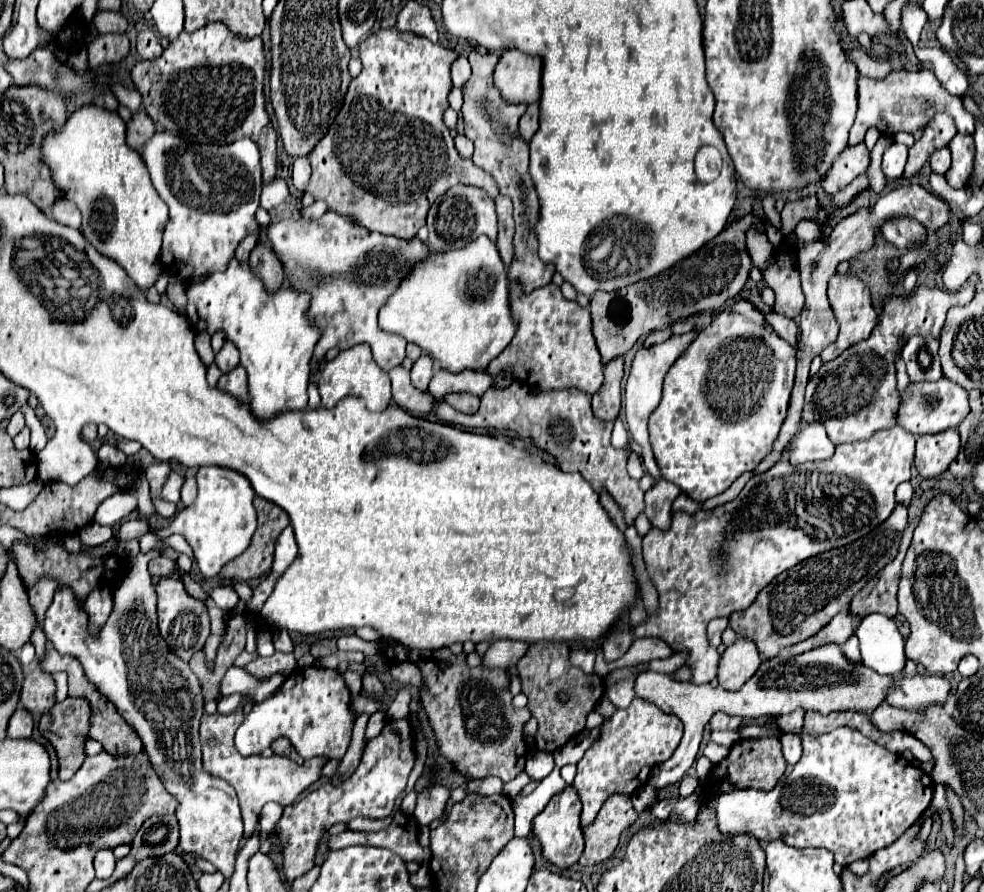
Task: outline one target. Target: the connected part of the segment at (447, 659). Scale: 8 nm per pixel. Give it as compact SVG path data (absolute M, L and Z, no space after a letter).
M389 641L383 643L383 651L393 661L415 661L421 667L427 683L427 691L423 691L421 701L435 733L437 749L445 759L453 761L459 771L473 779L495 775L503 781L511 781L519 769L525 767L521 765L525 757L523 725L531 713L527 707L515 709L511 705L509 679L503 669L483 669L483 673L481 667L469 669L465 665L465 655L455 657L449 649L411 655L409 649Z

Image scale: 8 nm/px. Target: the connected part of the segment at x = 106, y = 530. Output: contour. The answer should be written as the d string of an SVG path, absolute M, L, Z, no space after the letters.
M95 522L81 528L78 535L82 545L87 547L102 545L113 536L111 527L101 526Z

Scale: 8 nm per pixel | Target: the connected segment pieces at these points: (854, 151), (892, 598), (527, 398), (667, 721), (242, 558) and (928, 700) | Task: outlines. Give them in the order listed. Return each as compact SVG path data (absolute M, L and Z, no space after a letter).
M861 141L859 145L847 147L843 151L843 155L839 155L839 159L833 163L831 171L825 175L825 191L827 193L837 193L841 189L845 189L855 177L863 175L869 167L869 149L865 147L865 143Z
M919 517L911 521L905 529L905 535L901 539L899 553L895 561L887 563L851 601L851 611L857 615L869 615L869 613L883 613L883 615L897 615L897 585L899 585L899 575L901 575L901 563L905 557L905 551L909 547L913 529L917 525Z
M513 381L503 389L489 389L481 397L479 411L473 415L459 413L445 401L435 401L433 417L441 423L463 425L463 427L479 427L479 429L511 429L521 437L529 437L539 449L545 449L563 471L579 471L587 481L591 481L593 489L599 493L605 487L615 501L625 511L625 521L631 525L635 517L645 509L643 491L639 489L639 481L629 477L627 473L627 451L615 449L611 445L611 429L613 421L601 421L591 413L591 395L581 393L579 389L565 391L547 391L539 395L529 395L525 385Z
M634 698L627 709L617 709L609 721L603 723L599 739L587 749L583 759L577 763L577 775L573 787L583 803L581 825L589 825L603 801L611 793L631 795L637 787L645 785L653 765L667 761L677 749L683 737L683 723L675 715L663 713L657 705Z
M255 497L253 505L257 509L257 531L251 545L239 557L235 557L235 561L229 561L221 569L221 579L249 581L271 571L273 547L279 533L289 525L289 515L279 505L261 497Z
M901 673L897 677L897 689L887 695L887 703L899 709L911 709L913 713L927 713L931 705L943 705L947 695L951 693L951 685L945 677L917 673L909 677Z

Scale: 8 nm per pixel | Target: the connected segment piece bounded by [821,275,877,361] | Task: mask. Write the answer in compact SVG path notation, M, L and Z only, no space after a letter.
M841 275L831 277L831 281L829 281L829 303L833 307L835 319L839 323L839 337L831 345L827 345L825 351L821 351L823 361L831 361L837 355L841 355L847 347L851 347L853 343L859 343L859 341L867 339L871 329L877 323L877 311L871 305L869 289L857 277L841 277Z

